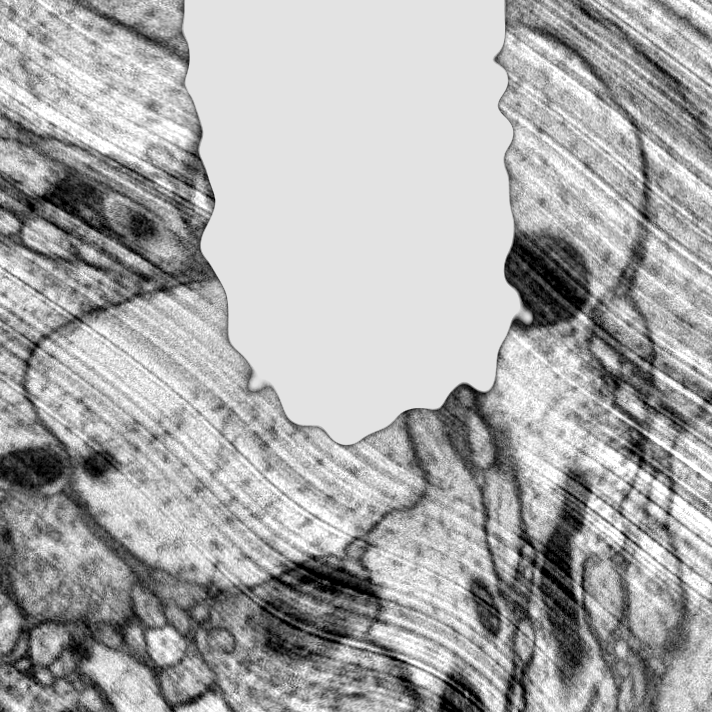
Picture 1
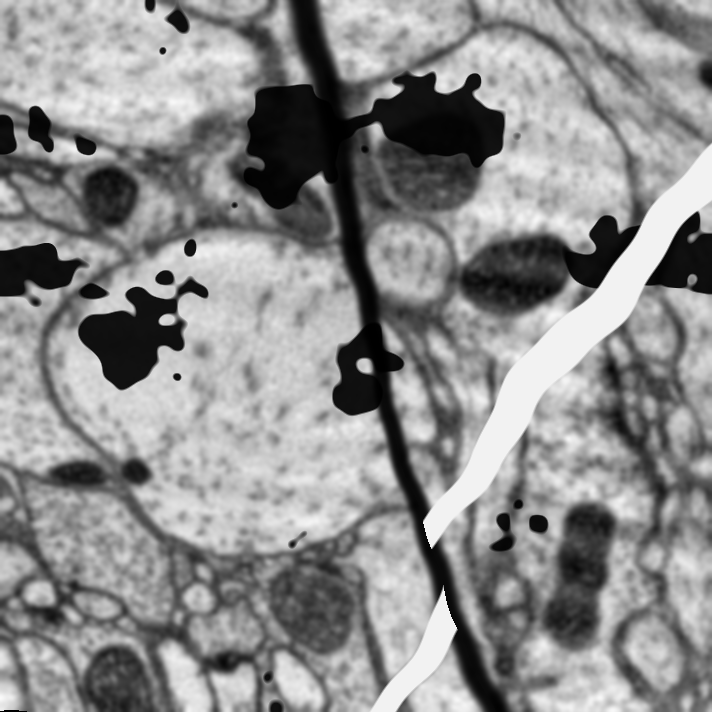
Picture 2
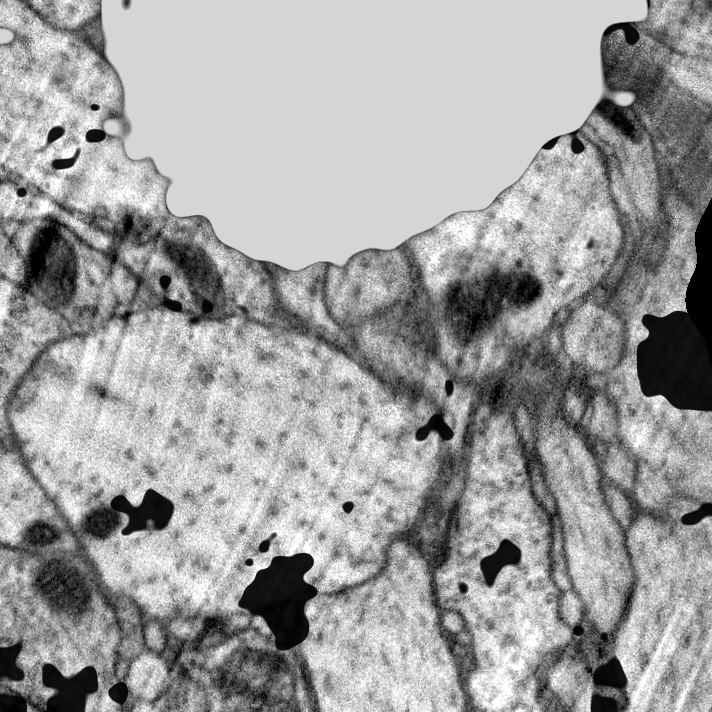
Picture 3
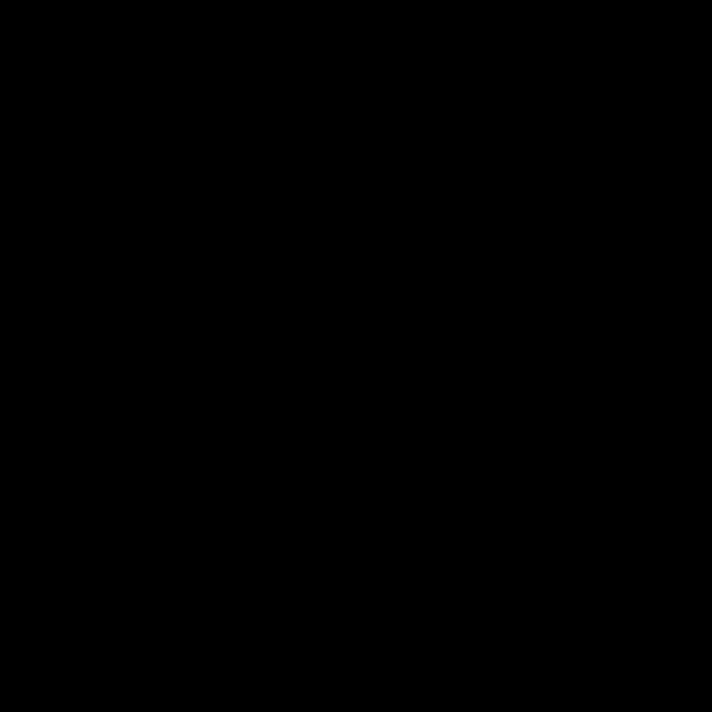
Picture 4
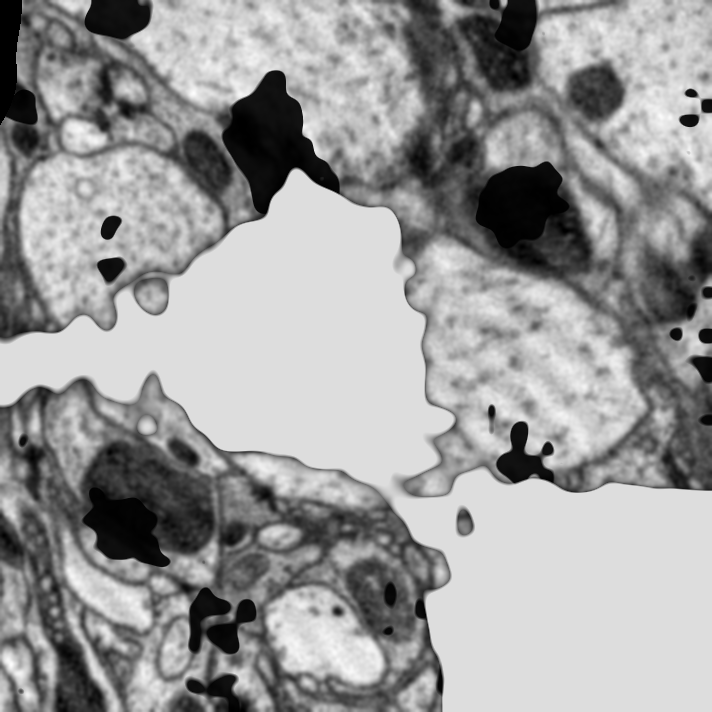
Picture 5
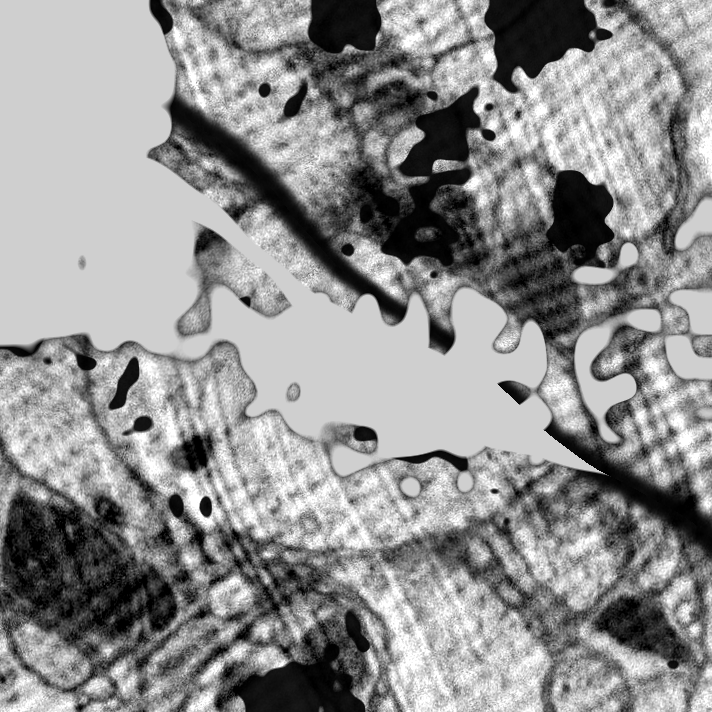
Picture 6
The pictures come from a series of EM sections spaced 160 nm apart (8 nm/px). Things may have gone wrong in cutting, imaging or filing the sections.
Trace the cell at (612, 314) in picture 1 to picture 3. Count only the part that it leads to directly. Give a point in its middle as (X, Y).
(594, 339)

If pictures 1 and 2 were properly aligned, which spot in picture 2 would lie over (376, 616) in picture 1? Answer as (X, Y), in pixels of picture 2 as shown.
(360, 604)

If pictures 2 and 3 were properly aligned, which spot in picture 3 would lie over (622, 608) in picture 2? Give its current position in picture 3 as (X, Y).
(541, 628)

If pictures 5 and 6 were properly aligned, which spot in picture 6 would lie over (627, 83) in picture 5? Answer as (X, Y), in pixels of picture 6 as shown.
(512, 110)

